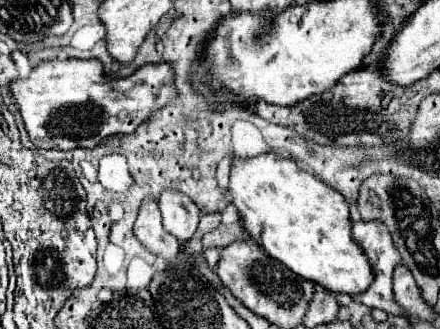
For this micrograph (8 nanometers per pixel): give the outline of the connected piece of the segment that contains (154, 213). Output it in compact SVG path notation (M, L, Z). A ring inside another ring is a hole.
M143 199L135 221L135 235L143 245L163 259L173 259L179 253L179 241L165 231L155 199Z

